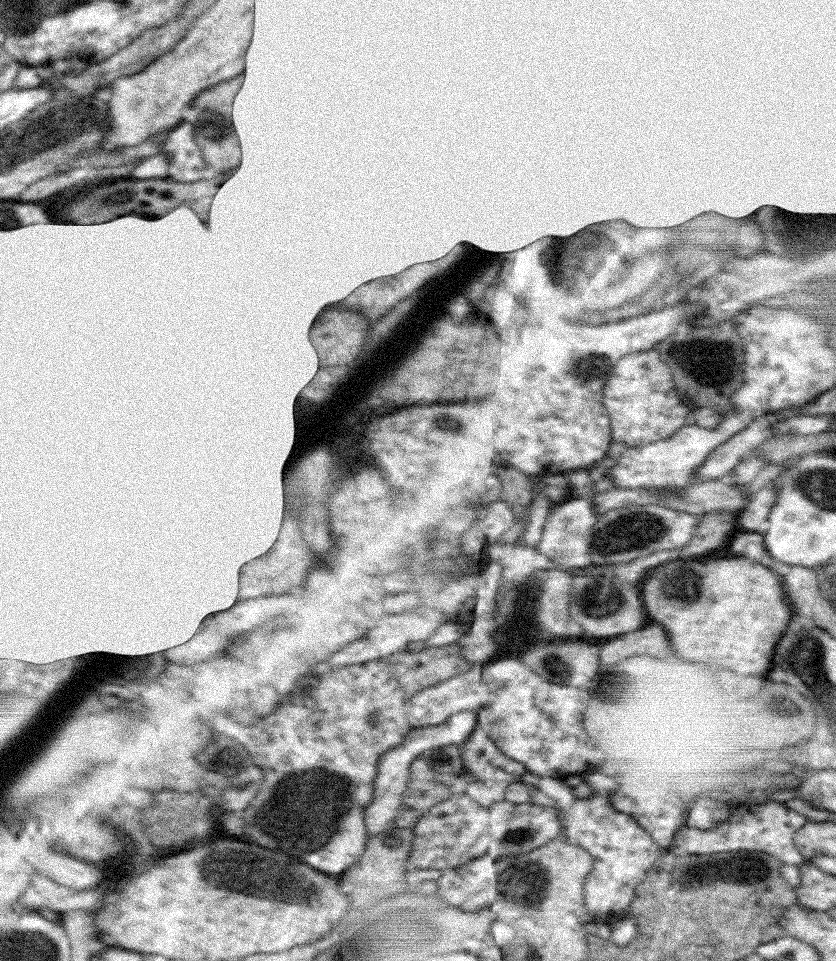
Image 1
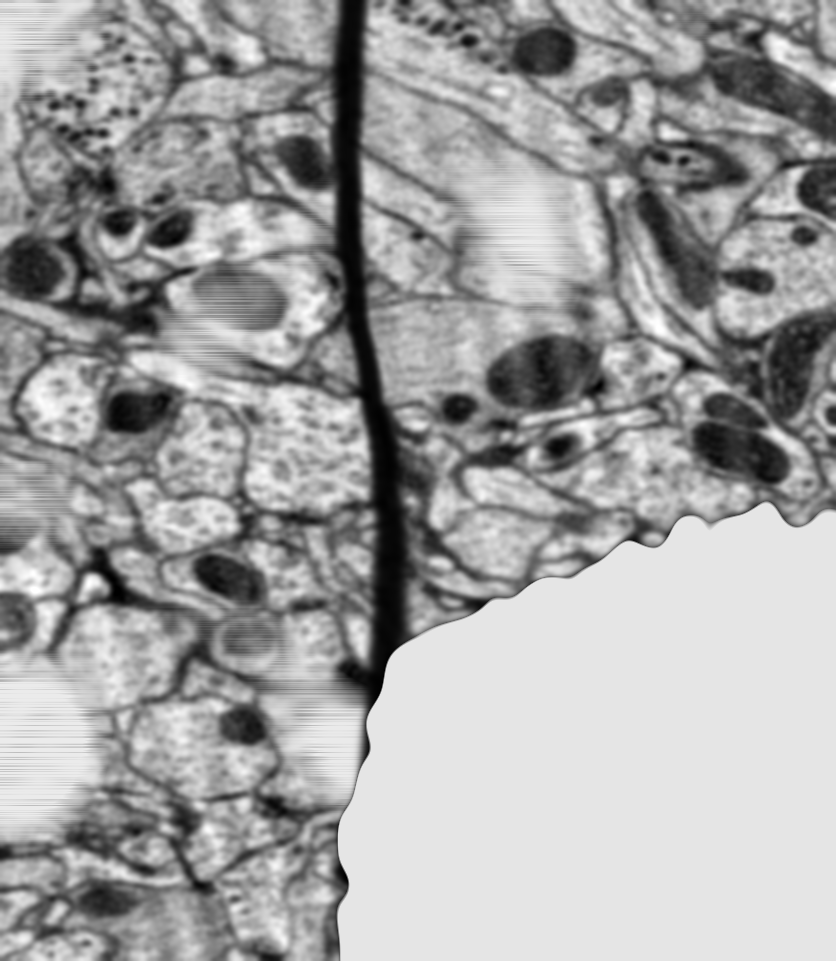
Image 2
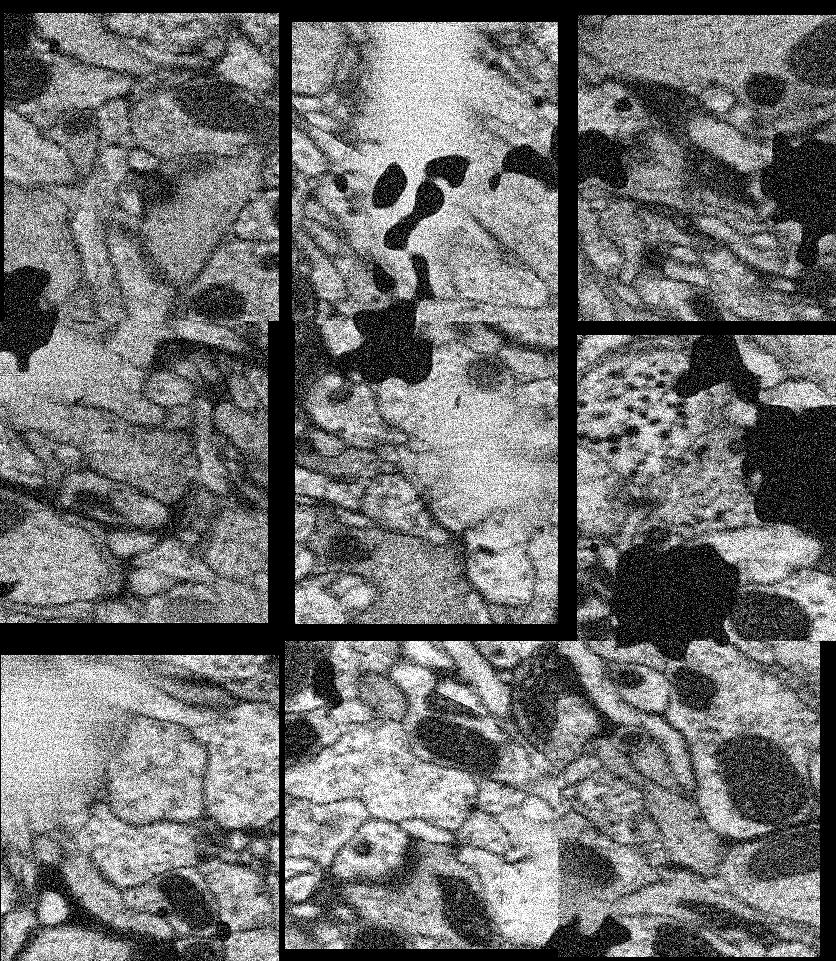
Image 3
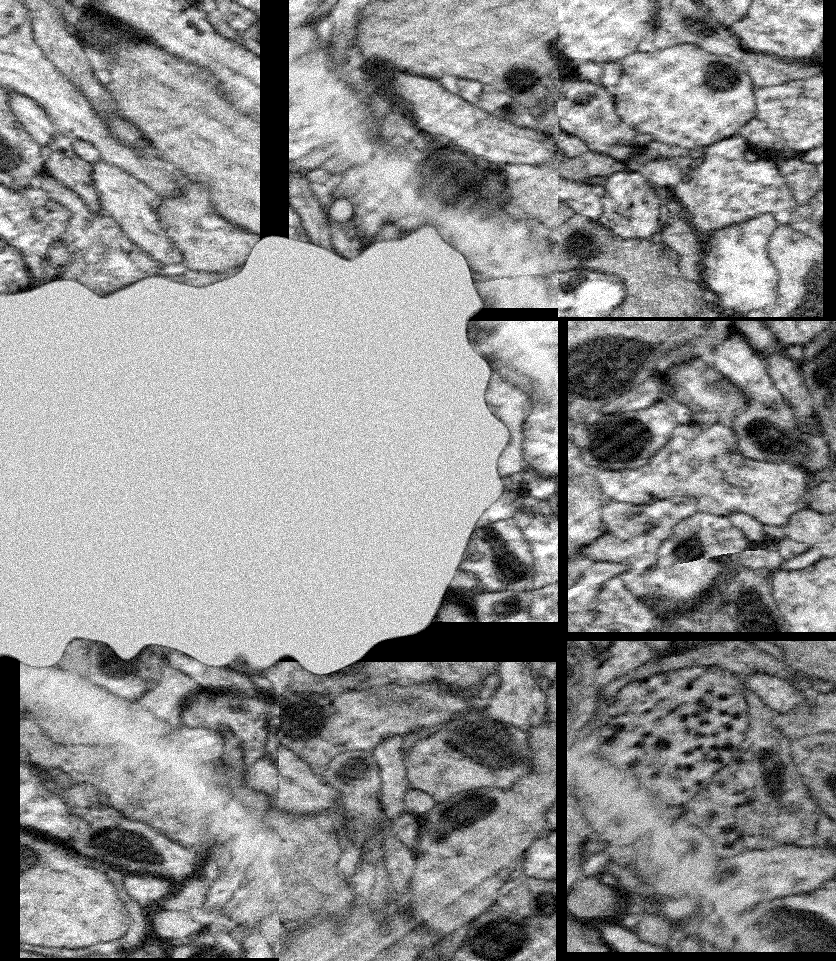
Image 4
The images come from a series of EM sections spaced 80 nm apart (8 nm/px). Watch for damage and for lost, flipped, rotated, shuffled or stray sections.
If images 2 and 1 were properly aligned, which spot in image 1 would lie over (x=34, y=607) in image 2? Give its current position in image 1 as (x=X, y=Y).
(x=814, y=568)

